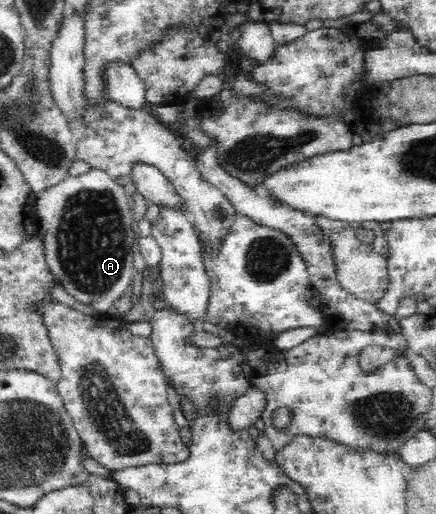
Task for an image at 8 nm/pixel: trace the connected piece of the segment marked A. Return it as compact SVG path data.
M90 168L84 174L68 175L64 180L40 188L37 192L37 213L46 239L46 261L61 286L81 303L92 305L100 312L109 312L110 306L131 290L137 237L130 224L133 221L131 198L105 170Z

